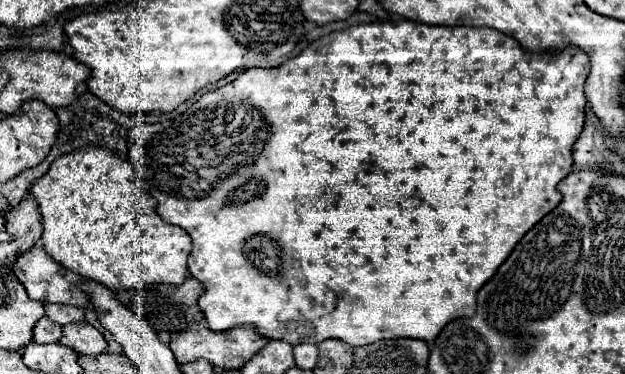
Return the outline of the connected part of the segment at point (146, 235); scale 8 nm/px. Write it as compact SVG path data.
M91 147L57 157L45 177L31 185L31 195L37 199L43 215L43 249L65 269L71 269L73 273L97 281L113 291L137 289L151 283L181 285L189 277L189 235L181 227L165 223L155 213L157 203L151 197L146 181L137 177L131 161L117 157L113 151Z

